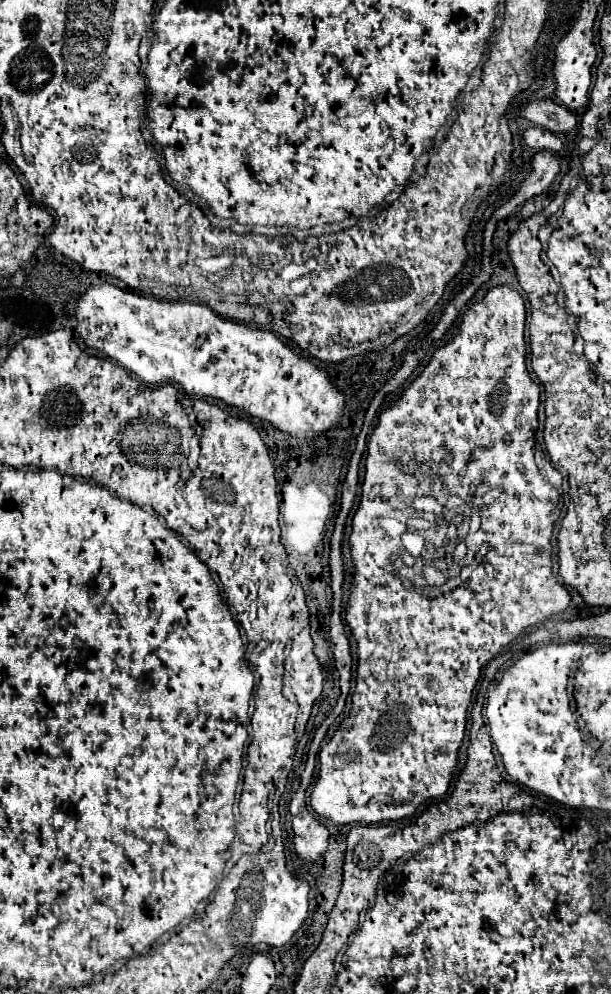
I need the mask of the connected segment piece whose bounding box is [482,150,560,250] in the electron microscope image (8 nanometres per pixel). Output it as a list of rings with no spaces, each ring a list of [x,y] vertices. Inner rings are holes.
[[[548,150],[544,152],[538,152],[534,154],[534,164],[532,164],[532,172],[526,176],[520,192],[508,200],[508,204],[504,204],[502,208],[498,208],[492,218],[488,220],[486,228],[484,228],[484,240],[482,240],[482,246],[486,250],[492,250],[492,236],[496,232],[496,226],[500,220],[508,218],[514,214],[514,210],[524,204],[526,200],[546,192],[546,188],[554,182],[554,178],[560,174],[560,158]]]

